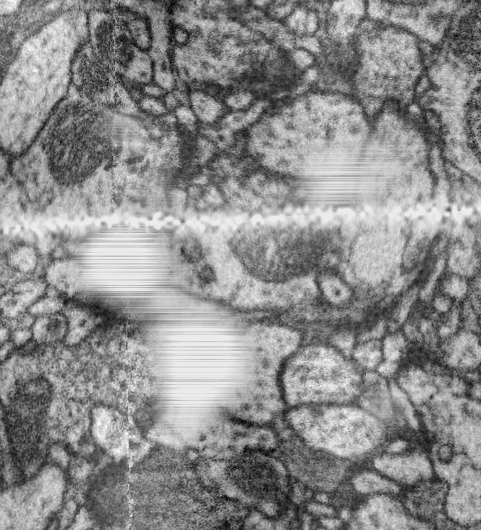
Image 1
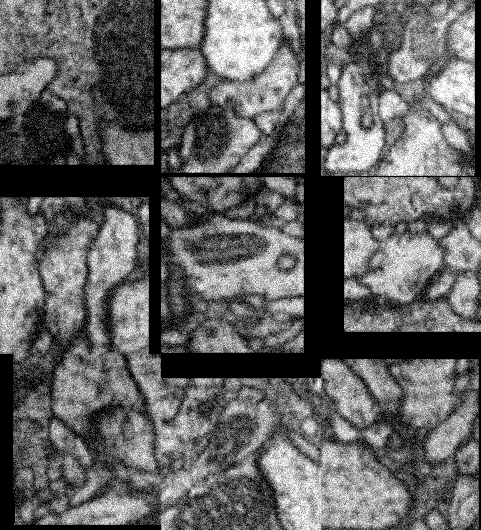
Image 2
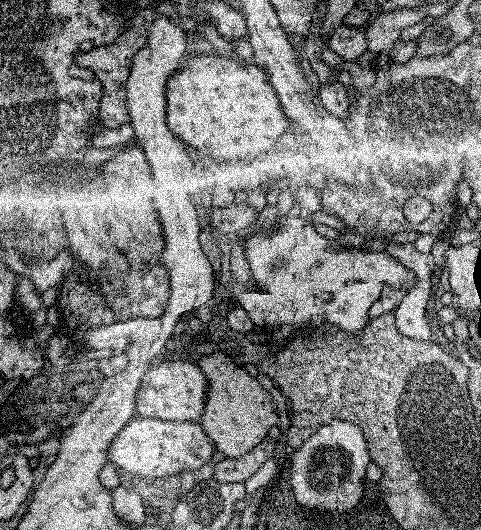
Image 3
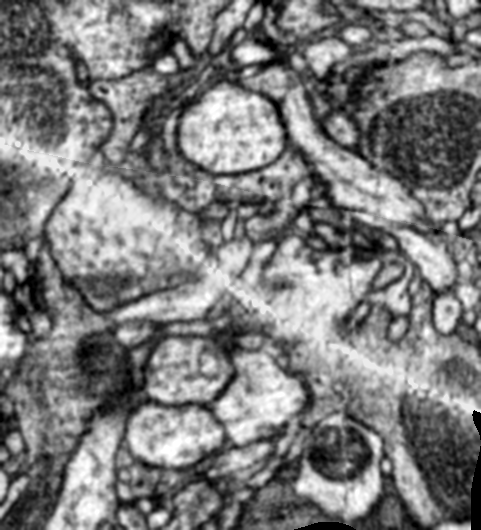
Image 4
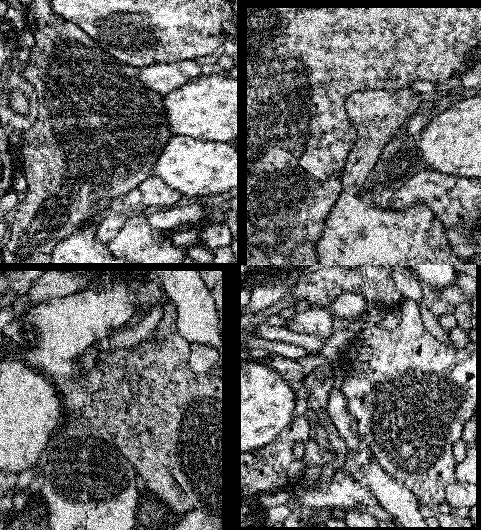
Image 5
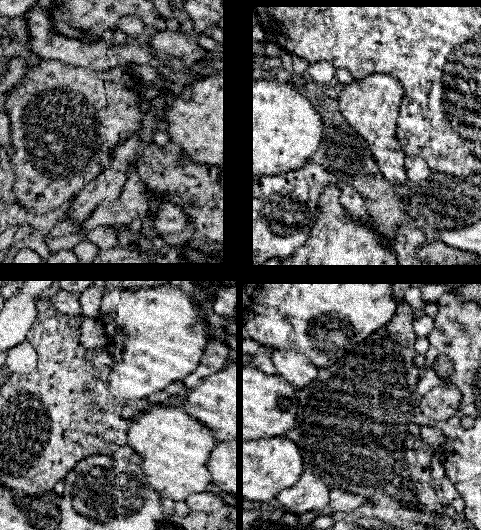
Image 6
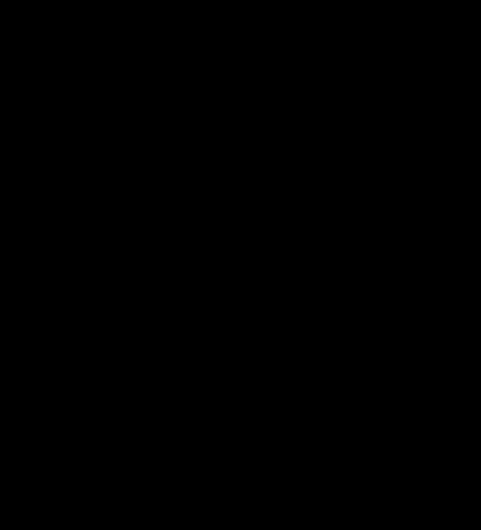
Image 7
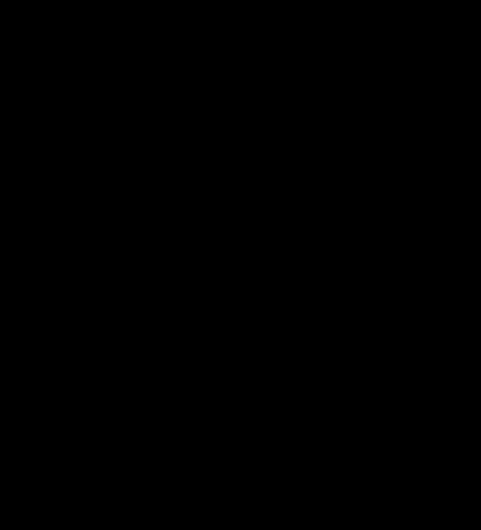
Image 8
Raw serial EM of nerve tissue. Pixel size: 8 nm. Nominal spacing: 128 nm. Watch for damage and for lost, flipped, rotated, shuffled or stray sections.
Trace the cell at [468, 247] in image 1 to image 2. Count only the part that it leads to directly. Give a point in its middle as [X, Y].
[70, 471]

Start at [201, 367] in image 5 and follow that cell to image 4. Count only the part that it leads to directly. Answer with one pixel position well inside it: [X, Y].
[446, 311]

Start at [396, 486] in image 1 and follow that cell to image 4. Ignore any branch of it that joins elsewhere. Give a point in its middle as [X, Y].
[123, 493]

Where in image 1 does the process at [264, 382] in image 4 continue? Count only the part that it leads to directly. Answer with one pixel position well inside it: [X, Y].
[249, 391]

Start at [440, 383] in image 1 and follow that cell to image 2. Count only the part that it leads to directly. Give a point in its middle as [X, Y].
[362, 148]

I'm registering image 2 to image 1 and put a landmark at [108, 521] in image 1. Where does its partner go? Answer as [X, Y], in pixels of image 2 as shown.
[39, 144]

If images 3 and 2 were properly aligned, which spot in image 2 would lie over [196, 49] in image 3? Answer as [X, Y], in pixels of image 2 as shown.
[333, 430]

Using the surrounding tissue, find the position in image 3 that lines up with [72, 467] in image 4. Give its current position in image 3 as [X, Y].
[53, 479]

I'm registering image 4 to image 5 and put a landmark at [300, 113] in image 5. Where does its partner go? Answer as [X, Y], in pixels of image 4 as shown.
[61, 105]

